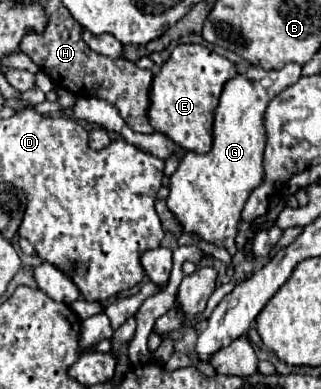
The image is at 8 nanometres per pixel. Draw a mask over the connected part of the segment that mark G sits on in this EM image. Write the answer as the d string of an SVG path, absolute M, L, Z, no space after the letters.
M289 63L283 69L277 71L265 71L259 65L249 65L245 73L235 75L229 79L221 91L219 105L215 109L213 117L213 147L205 155L197 153L185 153L183 159L179 161L177 171L171 175L171 185L169 185L169 197L167 197L167 207L175 213L177 221L183 225L185 233L197 233L209 243L215 243L219 247L229 249L231 256L237 253L235 249L235 235L241 219L241 209L247 203L247 197L251 191L263 181L263 149L265 149L265 125L263 125L263 113L269 105L269 101L279 95L283 89L289 85L297 83L301 77L301 65Z

